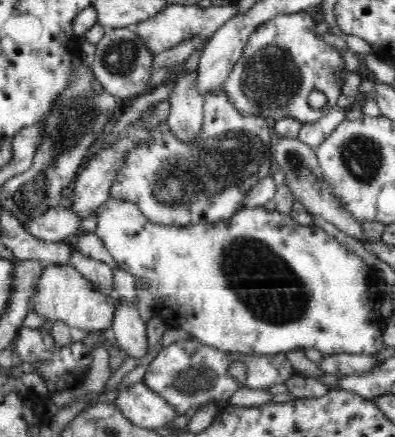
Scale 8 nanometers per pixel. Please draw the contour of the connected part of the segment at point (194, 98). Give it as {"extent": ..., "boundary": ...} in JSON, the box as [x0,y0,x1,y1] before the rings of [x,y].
{"extent":[166,67,204,143],"boundary":[[[179,67],[175,69],[175,74],[177,81],[169,94],[169,117],[166,123],[177,140],[193,143],[203,127],[204,96],[196,91],[196,71],[180,75]]]}

